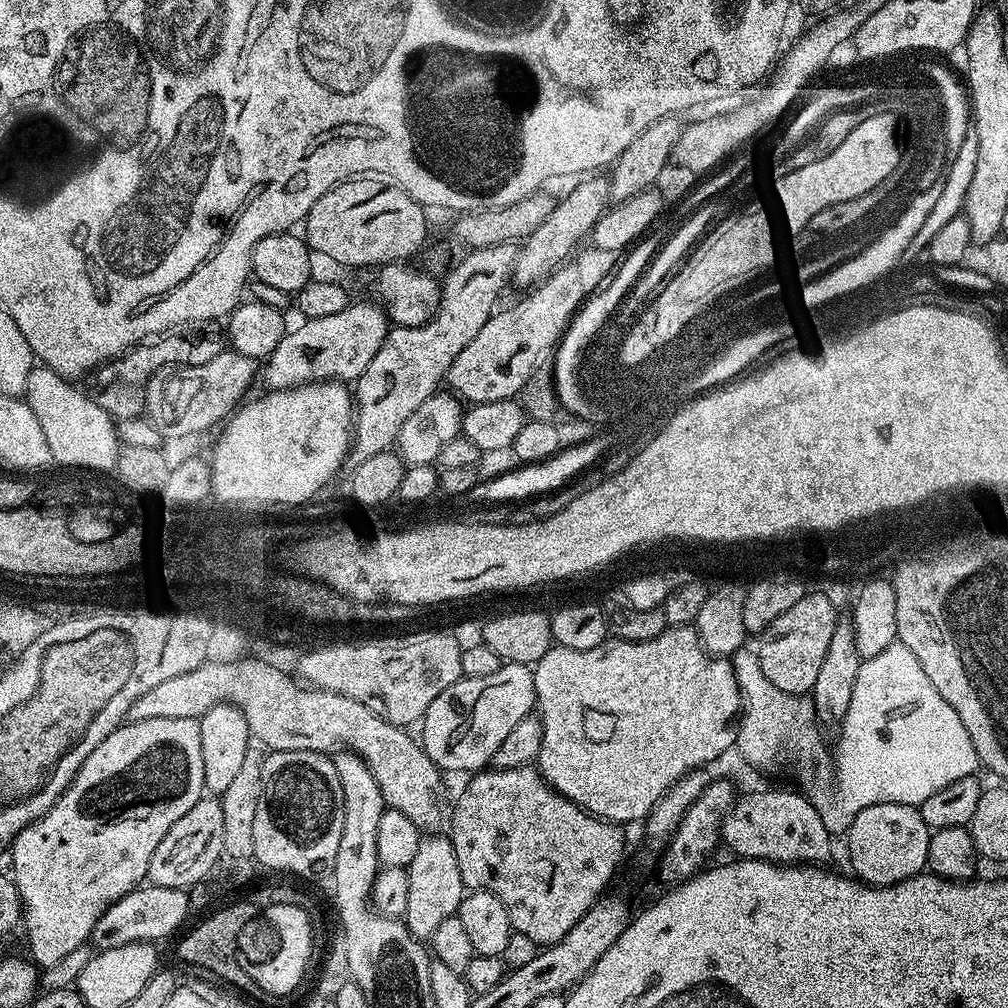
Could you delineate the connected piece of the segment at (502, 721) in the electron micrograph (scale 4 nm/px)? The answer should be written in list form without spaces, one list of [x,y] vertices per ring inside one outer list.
[[[501,663],[500,669],[487,678],[463,678],[454,681],[426,710],[422,723],[419,725],[418,743],[424,749],[437,768],[448,772],[468,772],[475,774],[491,761],[494,750],[502,746],[503,740],[510,735],[510,730],[522,722],[522,718],[533,715],[536,708],[536,691],[532,668],[526,664]]]

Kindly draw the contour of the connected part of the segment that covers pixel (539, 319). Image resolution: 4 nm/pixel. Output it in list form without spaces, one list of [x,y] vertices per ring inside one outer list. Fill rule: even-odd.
[[[584,256],[581,260],[576,261],[573,259],[567,266],[553,272],[543,283],[535,287],[530,292],[532,294],[525,300],[518,301],[513,308],[508,308],[505,312],[497,311],[493,314],[486,322],[486,326],[482,326],[482,330],[478,330],[478,335],[472,339],[470,346],[466,346],[466,350],[462,350],[462,354],[458,354],[458,358],[454,358],[446,377],[447,387],[461,401],[467,402],[469,405],[511,400],[519,394],[530,378],[531,372],[537,367],[535,363],[538,353],[560,340],[569,321],[576,315],[581,305],[597,291],[596,283],[599,282],[600,276],[596,273],[595,258],[597,259],[597,257],[592,256]]]

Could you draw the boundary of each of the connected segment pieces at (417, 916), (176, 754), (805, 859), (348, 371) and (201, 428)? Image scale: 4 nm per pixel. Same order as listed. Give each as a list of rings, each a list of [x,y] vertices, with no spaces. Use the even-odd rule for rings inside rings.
[[[428,834],[423,837],[414,853],[414,859],[406,869],[410,882],[410,894],[406,898],[406,910],[402,923],[408,927],[410,935],[421,942],[431,941],[434,930],[446,918],[457,915],[460,904],[464,901],[466,889],[462,882],[462,870],[458,870],[458,858],[454,846],[447,835]]]
[[[146,718],[146,722],[125,722],[119,728],[113,730],[106,738],[106,742],[101,742],[94,754],[82,762],[82,766],[76,771],[76,776],[70,782],[70,786],[50,806],[46,815],[40,817],[36,823],[29,828],[22,829],[12,841],[10,851],[12,851],[12,872],[10,879],[15,882],[16,889],[20,895],[20,906],[22,909],[22,932],[28,935],[28,952],[33,964],[37,969],[43,970],[54,963],[61,961],[70,954],[72,950],[89,943],[94,926],[98,918],[109,908],[118,898],[122,898],[133,888],[143,885],[147,877],[147,868],[150,858],[154,855],[159,842],[169,833],[171,826],[178,818],[186,814],[195,803],[205,795],[204,775],[202,774],[202,734],[200,733],[199,719],[190,718]]]
[[[764,788],[739,797],[720,827],[723,847],[745,860],[768,860],[771,864],[820,866],[832,856],[833,833],[826,830],[818,810],[803,791]]]
[[[349,303],[346,310],[338,310],[338,314],[329,314],[327,318],[314,318],[313,320],[305,319],[301,328],[285,331],[282,342],[278,342],[278,346],[270,353],[262,364],[262,384],[264,380],[265,389],[279,390],[281,388],[296,388],[299,384],[319,384],[325,380],[334,380],[337,382],[355,382],[362,374],[362,370],[366,370],[366,366],[370,366],[370,358],[374,358],[374,354],[378,354],[378,346],[382,346],[382,342],[388,336],[390,331],[390,321],[386,315],[385,309],[379,303],[372,304],[356,304]]]
[[[231,350],[217,351],[215,356],[199,364],[155,369],[144,387],[146,419],[167,439],[169,436],[172,440],[180,440],[183,436],[204,432],[241,407],[243,396],[255,380],[257,383],[258,361]]]

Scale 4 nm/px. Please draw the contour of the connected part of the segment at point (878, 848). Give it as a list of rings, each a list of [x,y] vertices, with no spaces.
[[[879,804],[866,806],[849,826],[848,860],[863,883],[878,888],[897,884],[911,876],[919,876],[928,867],[928,851],[932,832],[922,822],[917,805]]]

